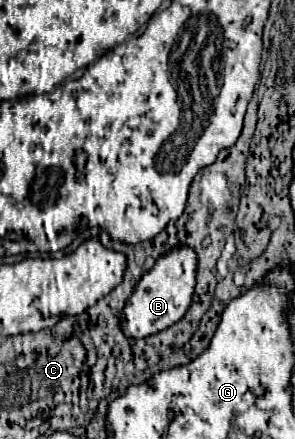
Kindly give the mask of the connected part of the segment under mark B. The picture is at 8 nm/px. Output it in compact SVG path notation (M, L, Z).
M174 247L156 259L154 267L142 277L134 295L128 299L122 311L122 331L126 337L148 337L168 329L180 321L188 311L196 287L196 251L192 247Z

